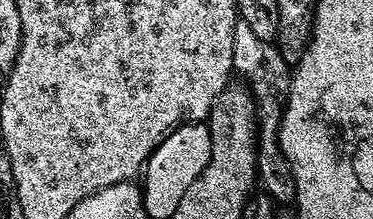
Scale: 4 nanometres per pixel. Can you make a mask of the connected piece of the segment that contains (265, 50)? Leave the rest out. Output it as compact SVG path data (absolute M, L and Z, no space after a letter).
M239 19L234 27L234 41L232 42L232 54L234 55L234 72L242 75L245 87L250 91L250 97L254 99L255 114L257 119L257 179L260 188L271 201L294 199L294 179L289 168L277 166L281 159L279 150L278 131L282 121L282 110L286 106L286 96L290 92L291 65L284 62L284 58L278 53L277 47L271 42L256 38L247 22Z

